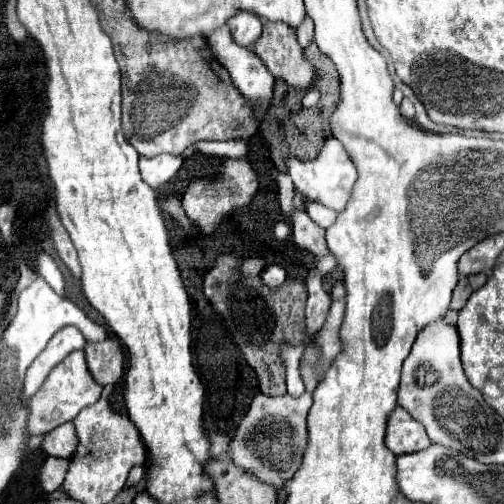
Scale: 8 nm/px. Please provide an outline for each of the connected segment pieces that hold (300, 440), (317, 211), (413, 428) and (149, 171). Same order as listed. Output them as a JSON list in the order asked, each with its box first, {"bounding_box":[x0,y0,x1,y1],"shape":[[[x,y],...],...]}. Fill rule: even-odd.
[{"bounding_box":[230,393,312,491],"shape":[[[258,393],[252,399],[252,405],[244,419],[240,421],[232,441],[230,441],[230,459],[234,465],[252,473],[256,479],[272,485],[276,491],[284,487],[286,481],[294,477],[298,471],[304,449],[308,445],[308,429],[306,429],[306,415],[312,407],[312,395],[304,393],[302,397],[282,395],[282,397],[268,397]]]},{"bounding_box":[306,203,336,227],"shape":[[[306,203],[306,211],[308,211],[308,215],[316,221],[316,223],[320,223],[322,227],[328,227],[326,223],[334,223],[336,221],[336,211],[332,211],[332,209],[328,209],[328,207],[324,207],[324,205],[320,205],[320,203]]]},{"bounding_box":[386,407,430,455],"shape":[[[396,407],[386,423],[386,447],[394,455],[404,455],[404,453],[416,453],[426,447],[430,447],[430,439],[424,431],[424,427],[414,421],[408,411],[402,407]]]},{"bounding_box":[139,155,184,187],"shape":[[[156,155],[156,157],[139,158],[139,170],[142,179],[150,187],[162,187],[164,183],[176,176],[184,161],[182,155]]]}]

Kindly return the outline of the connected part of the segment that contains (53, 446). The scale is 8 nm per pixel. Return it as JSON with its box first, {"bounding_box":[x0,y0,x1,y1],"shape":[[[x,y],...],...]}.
{"bounding_box":[40,423,76,459],"shape":[[[64,423],[64,425],[60,425],[60,429],[56,429],[56,433],[46,433],[44,439],[40,441],[40,447],[48,455],[68,459],[68,453],[72,453],[72,449],[76,447],[74,425],[72,423]]]}

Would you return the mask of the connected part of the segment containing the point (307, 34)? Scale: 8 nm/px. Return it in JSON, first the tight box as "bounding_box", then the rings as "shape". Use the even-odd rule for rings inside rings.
{"bounding_box":[296,17,314,47],"shape":[[[306,17],[302,21],[302,25],[296,29],[296,35],[298,35],[298,43],[302,47],[308,47],[314,41],[314,25],[312,25],[312,19],[310,17]]]}

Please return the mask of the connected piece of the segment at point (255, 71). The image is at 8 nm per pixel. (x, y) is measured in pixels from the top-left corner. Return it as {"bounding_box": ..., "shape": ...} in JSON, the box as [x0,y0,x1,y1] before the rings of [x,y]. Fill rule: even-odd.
{"bounding_box":[208,25,274,123],"shape":[[[224,25],[224,27],[216,29],[216,33],[212,33],[212,37],[208,39],[208,47],[214,53],[214,57],[228,69],[232,85],[240,91],[240,95],[252,107],[254,119],[258,123],[262,123],[266,119],[268,111],[270,111],[270,105],[272,105],[272,91],[274,91],[274,77],[272,77],[272,73],[268,73],[268,69],[264,69],[264,65],[260,65],[260,61],[256,61],[256,57],[252,57],[252,49],[240,49],[232,41],[228,25]]]}

